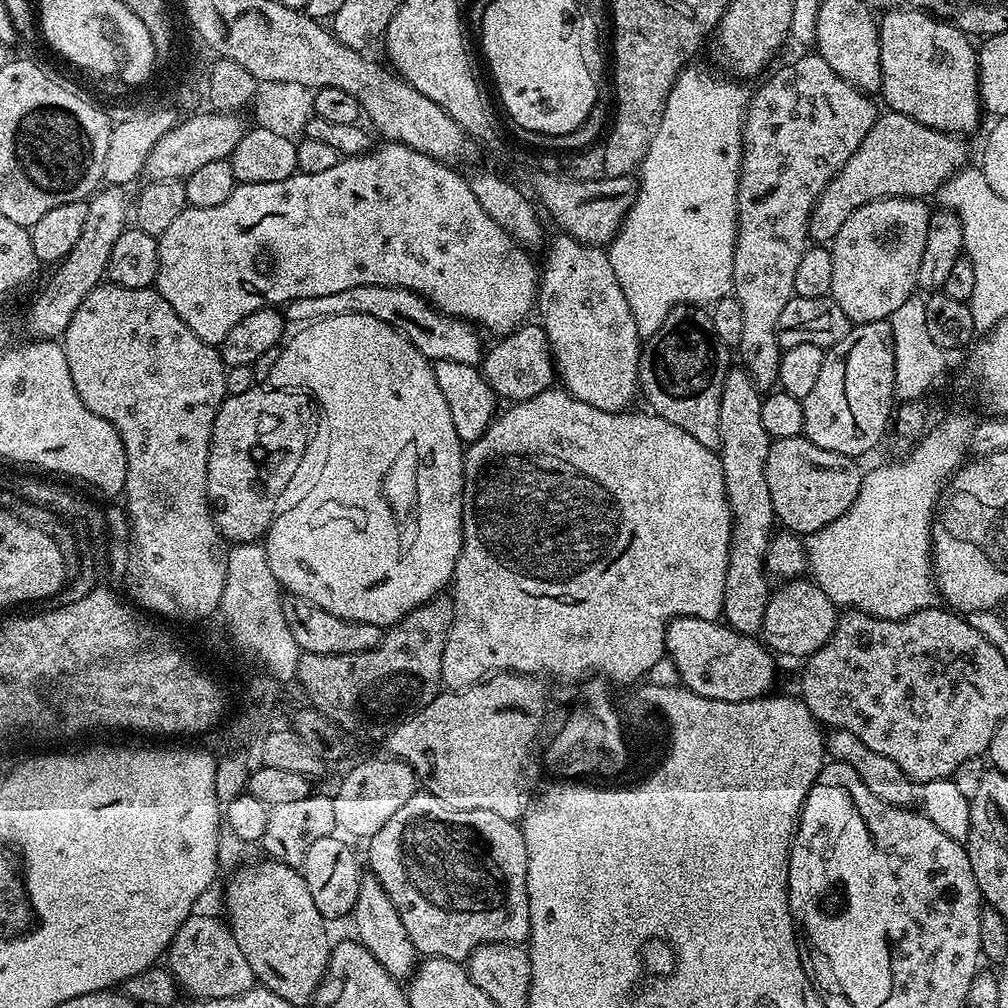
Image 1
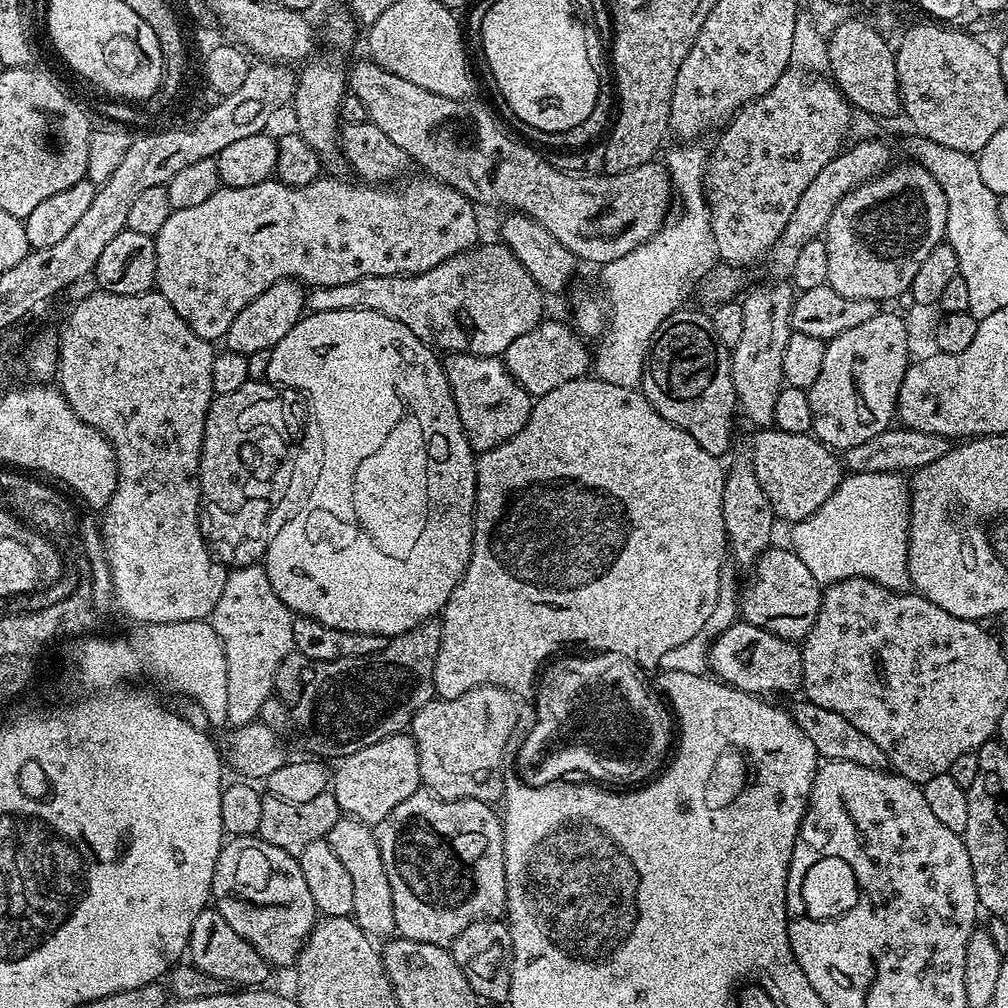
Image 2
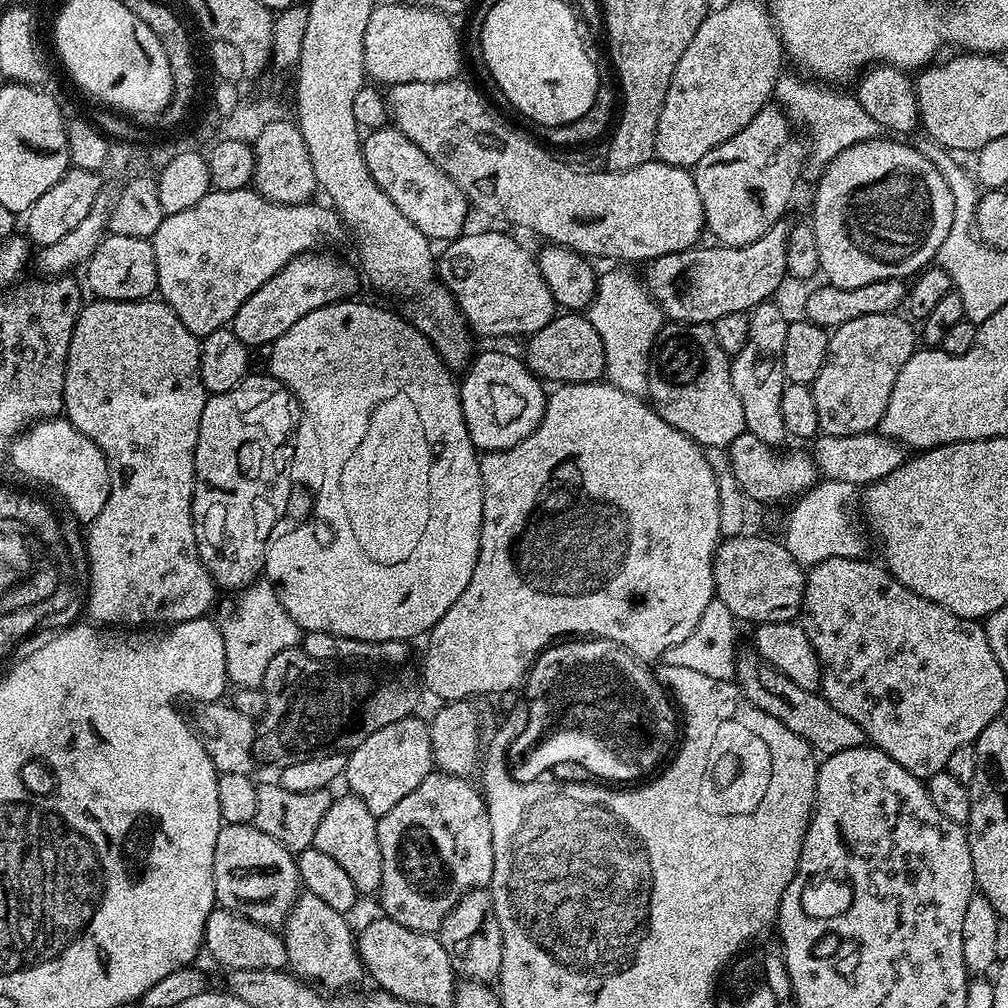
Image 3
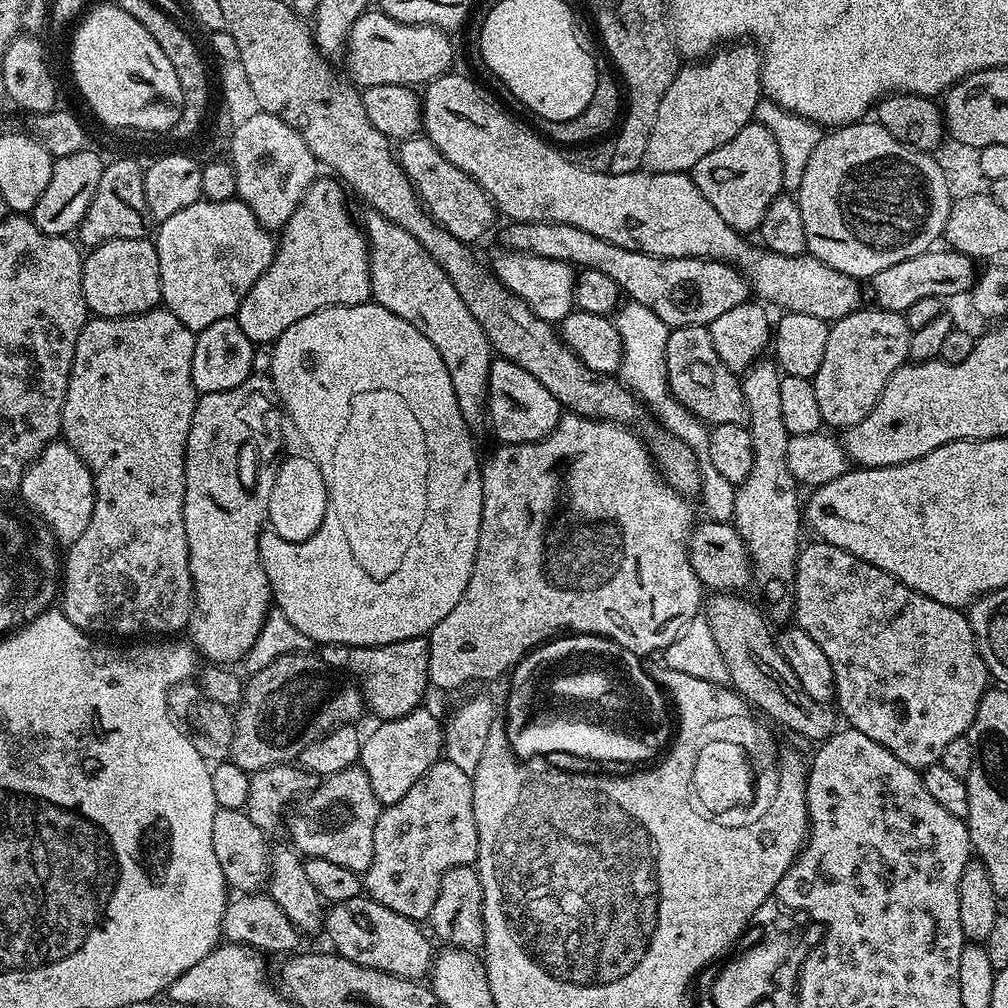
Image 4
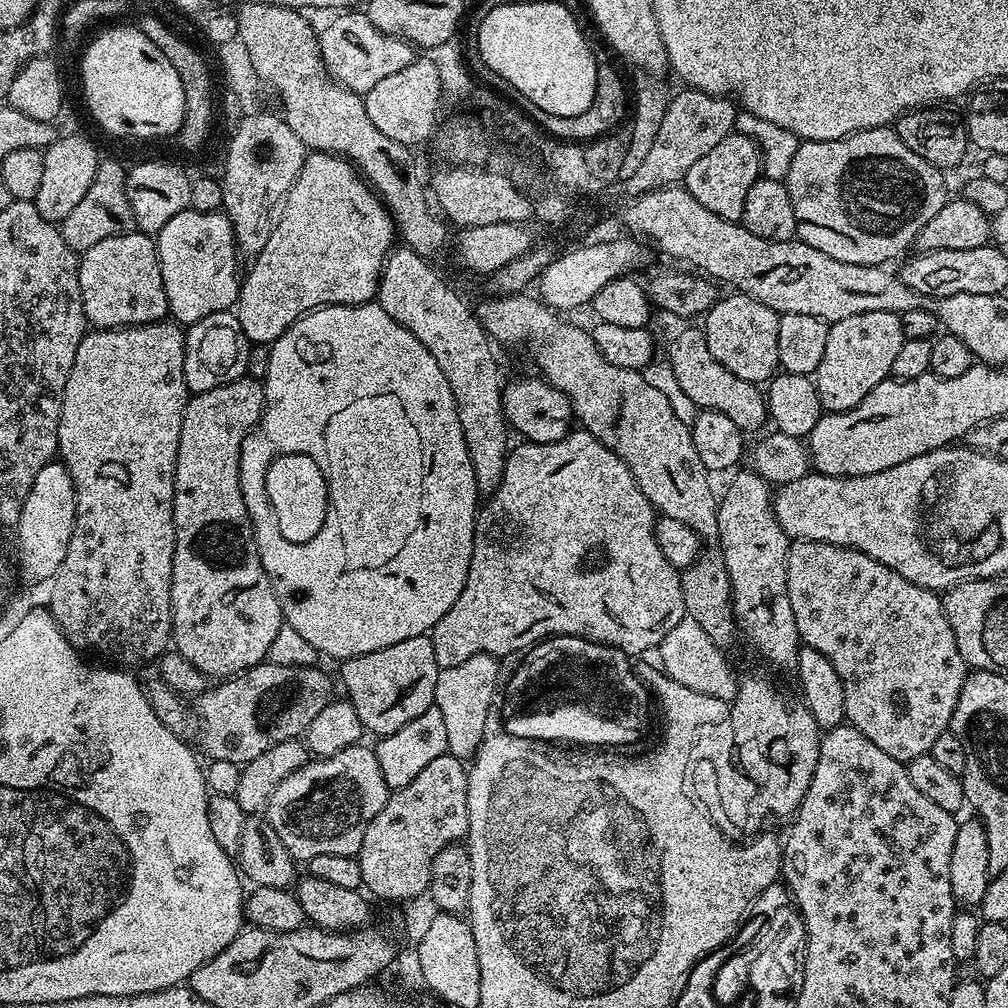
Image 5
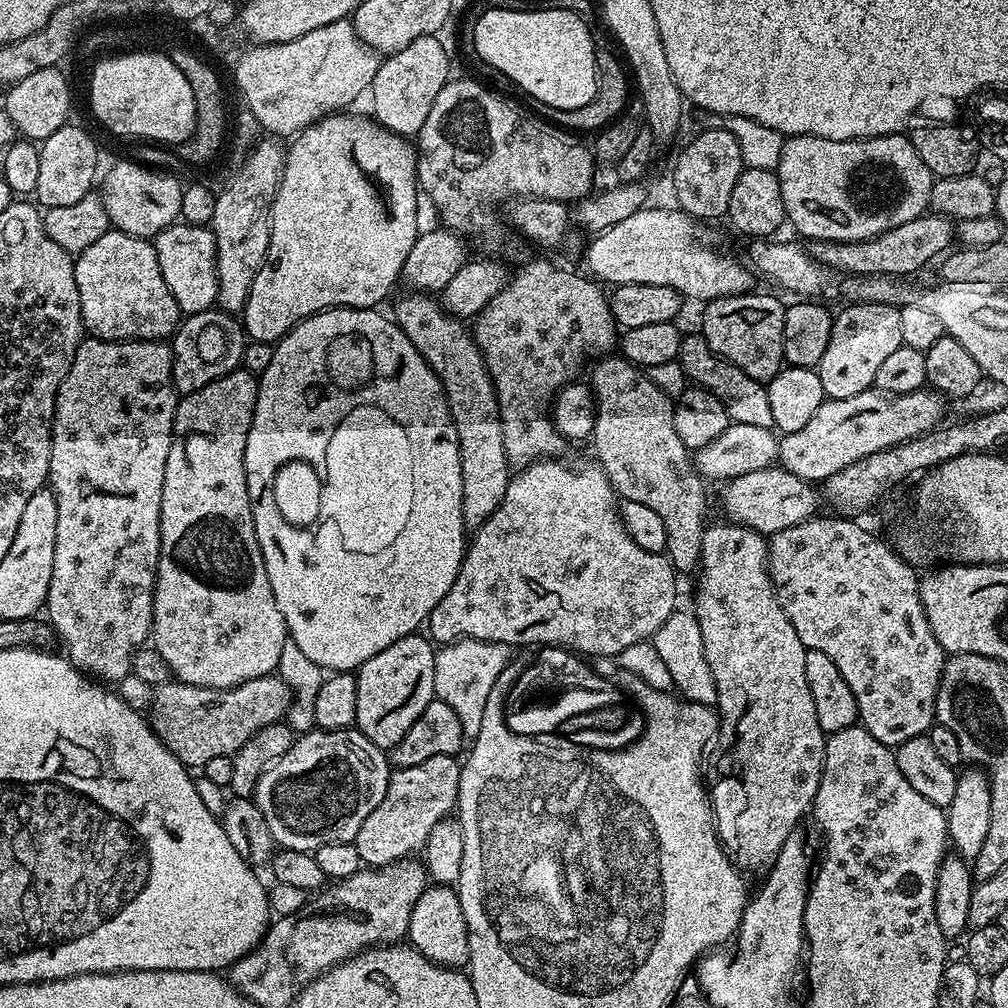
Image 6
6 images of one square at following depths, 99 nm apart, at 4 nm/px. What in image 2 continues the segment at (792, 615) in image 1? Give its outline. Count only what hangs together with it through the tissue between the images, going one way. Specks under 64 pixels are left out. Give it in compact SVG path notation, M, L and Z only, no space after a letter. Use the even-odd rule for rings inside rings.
M773 546L762 553L752 574L752 581L748 585L745 583L739 593L739 615L743 623L770 630L770 634L783 640L803 642L810 634L820 610L822 585L818 578L810 574L802 558L798 558L798 554L788 546Z

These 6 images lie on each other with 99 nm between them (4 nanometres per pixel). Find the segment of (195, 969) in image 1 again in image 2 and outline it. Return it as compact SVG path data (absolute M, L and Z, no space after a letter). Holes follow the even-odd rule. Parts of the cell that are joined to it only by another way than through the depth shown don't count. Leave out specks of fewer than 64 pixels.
M209 906L194 918L194 930L190 930L190 942L188 943L187 959L197 968L210 976L218 978L225 986L260 986L268 976L270 965L268 961L242 938L242 934L236 933L217 912L215 907Z

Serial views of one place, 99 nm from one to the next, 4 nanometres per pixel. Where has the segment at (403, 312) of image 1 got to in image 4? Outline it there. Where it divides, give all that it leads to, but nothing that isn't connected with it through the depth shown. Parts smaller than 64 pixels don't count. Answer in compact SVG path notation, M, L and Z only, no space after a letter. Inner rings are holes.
M503 250L490 263L491 271L508 291L518 297L538 318L549 322L559 322L573 311L576 294L576 277L573 265L555 260L532 256L528 252Z

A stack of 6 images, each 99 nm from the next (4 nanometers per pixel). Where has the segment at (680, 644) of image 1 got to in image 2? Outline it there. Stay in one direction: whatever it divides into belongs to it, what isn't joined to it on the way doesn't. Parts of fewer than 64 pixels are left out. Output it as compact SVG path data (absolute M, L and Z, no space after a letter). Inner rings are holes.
M737 622L712 640L708 649L710 672L717 680L753 694L792 692L804 683L804 654L799 643L783 640L770 630Z

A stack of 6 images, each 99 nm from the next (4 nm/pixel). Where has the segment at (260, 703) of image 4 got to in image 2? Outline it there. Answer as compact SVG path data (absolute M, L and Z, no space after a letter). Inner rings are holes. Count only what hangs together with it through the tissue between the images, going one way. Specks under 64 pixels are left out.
M425 622L405 632L402 638L392 638L379 654L371 656L341 656L338 660L311 660L298 651L292 651L276 671L276 687L281 700L288 706L291 723L309 728L300 736L305 753L316 758L343 758L362 750L362 746L374 746L387 736L404 732L426 702L436 696L434 686L434 662L438 658L438 646L442 642L442 630L436 622Z

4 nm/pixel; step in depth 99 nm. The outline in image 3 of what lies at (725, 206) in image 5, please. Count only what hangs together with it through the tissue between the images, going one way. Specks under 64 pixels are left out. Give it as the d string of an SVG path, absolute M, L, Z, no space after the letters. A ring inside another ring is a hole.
M765 106L734 138L722 142L706 158L696 163L694 175L698 198L702 198L704 223L709 233L717 236L719 243L726 248L746 246L762 234L766 234L778 221L785 219L784 211L796 192L796 179L802 176L806 164L806 144L799 140L797 129L788 121L783 111L776 106Z

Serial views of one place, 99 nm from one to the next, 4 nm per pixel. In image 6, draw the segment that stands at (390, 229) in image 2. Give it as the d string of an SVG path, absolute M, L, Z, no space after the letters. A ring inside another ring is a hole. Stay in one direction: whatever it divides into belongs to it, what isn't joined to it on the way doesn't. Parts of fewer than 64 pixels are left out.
M174 223L156 235L154 247L162 278L166 278L166 286L170 286L170 294L174 294L174 302L178 302L181 313L193 316L209 311L216 304L218 294L216 239L211 227Z

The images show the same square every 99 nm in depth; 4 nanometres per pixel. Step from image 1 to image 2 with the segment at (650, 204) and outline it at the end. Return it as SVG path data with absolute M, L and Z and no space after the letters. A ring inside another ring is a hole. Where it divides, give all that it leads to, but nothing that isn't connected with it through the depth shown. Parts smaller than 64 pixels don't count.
M680 142L677 148L672 148L668 152L668 160L666 159L666 167L668 169L668 177L672 180L672 187L675 195L678 197L678 208L680 204L680 217L669 219L664 227L660 229L658 234L654 234L654 238L650 238L642 246L638 246L634 250L630 250L630 254L622 254L622 258L614 258L614 262L603 265L604 284L608 287L608 296L606 295L606 308L610 313L610 319L606 324L606 331L603 333L602 339L599 341L600 350L596 352L594 358L594 372L599 379L610 382L610 386L626 386L627 388L639 389L644 379L644 365L646 363L646 353L652 347L652 339L656 337L656 332L666 322L666 318L670 318L670 314L679 312L684 300L688 295L693 295L694 289L699 285L700 281L707 277L708 273L718 264L718 253L716 250L716 239L712 237L712 213L708 208L708 200L704 197L704 174L708 166L709 153L703 148L700 142Z

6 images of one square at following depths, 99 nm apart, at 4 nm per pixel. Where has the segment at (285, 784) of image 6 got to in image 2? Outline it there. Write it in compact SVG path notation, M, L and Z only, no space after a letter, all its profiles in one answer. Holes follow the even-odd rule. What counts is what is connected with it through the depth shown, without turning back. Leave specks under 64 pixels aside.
M341 818L328 831L326 839L330 850L334 850L334 854L338 854L338 859L342 861L342 867L350 873L350 882L354 889L352 916L356 925L367 936L373 938L391 937L396 932L394 894L390 894L390 878L386 878L386 870L382 866L375 831L360 820Z

